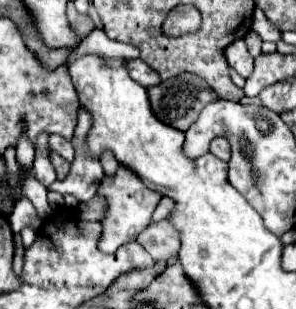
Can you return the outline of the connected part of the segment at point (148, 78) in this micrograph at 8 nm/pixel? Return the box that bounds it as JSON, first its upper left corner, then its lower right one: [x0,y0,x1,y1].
[127,59,161,87]

